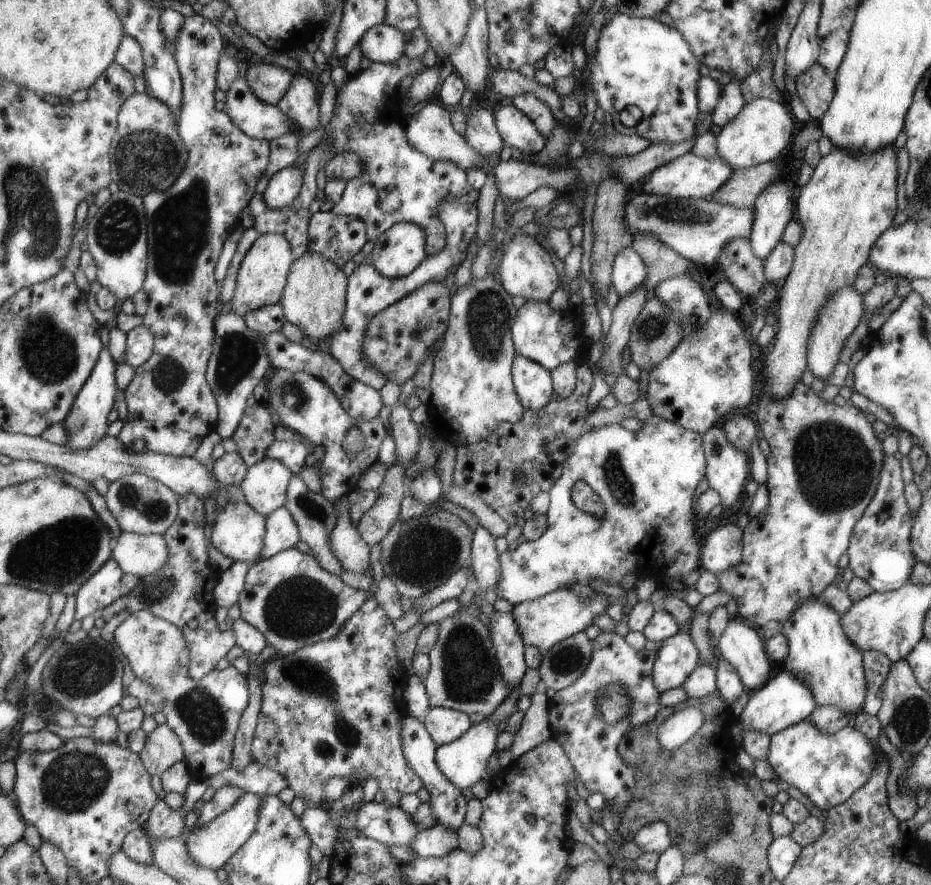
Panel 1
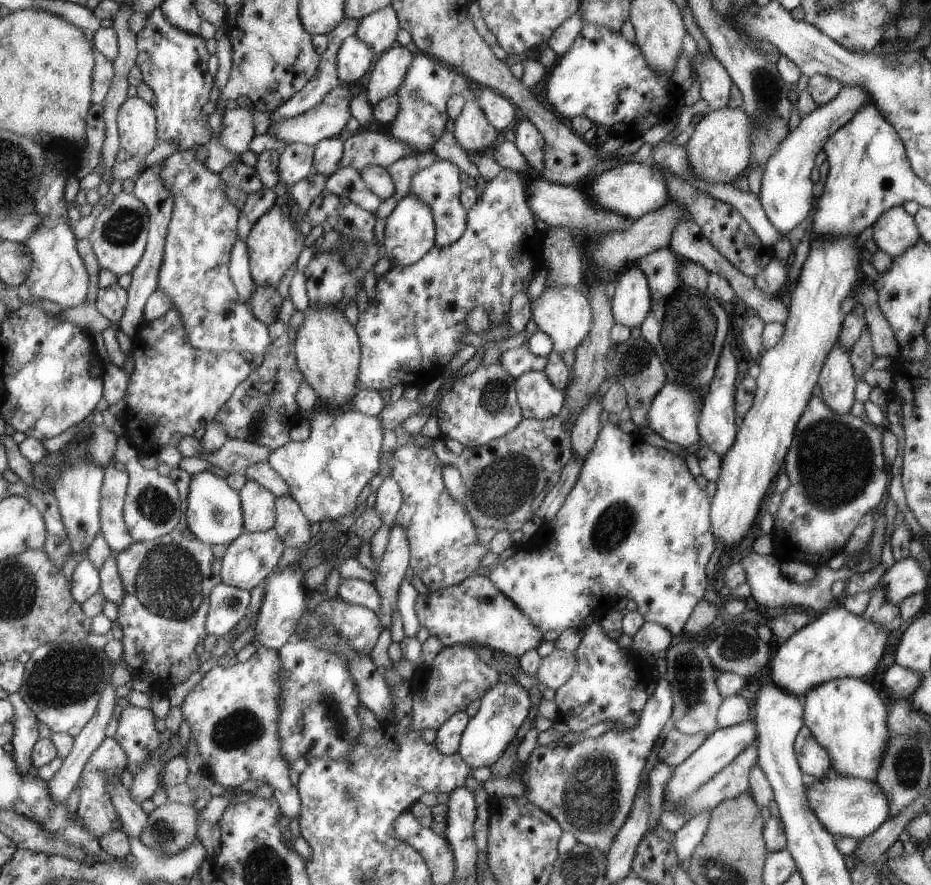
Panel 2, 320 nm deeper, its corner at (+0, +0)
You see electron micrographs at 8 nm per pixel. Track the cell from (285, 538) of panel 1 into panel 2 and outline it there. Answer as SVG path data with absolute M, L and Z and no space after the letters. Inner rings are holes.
M275 528L265 532L249 533L245 531L233 543L225 547L222 582L248 591L255 588L257 584L264 582L275 571L285 548L287 548L286 542L279 536Z

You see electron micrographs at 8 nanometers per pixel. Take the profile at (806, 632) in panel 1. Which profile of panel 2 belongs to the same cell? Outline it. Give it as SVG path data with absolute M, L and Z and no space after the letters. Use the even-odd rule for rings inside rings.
M841 677L812 688L802 699L802 722L815 740L827 751L834 771L842 777L875 781L891 732L887 726L887 707L870 684L868 677Z

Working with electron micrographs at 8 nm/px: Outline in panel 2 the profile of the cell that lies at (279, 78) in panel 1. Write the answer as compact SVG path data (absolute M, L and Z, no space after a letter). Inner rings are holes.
M253 104L247 108L234 108L225 112L221 121L222 129L218 140L232 157L249 150L249 144L255 136L252 111L257 111Z

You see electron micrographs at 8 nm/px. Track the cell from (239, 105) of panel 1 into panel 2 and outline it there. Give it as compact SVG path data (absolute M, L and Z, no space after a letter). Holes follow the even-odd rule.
M341 83L334 89L331 89L329 94L327 94L317 106L311 108L311 110L295 118L274 122L274 127L269 127L268 133L289 144L303 143L307 146L311 145L316 147L323 139L337 137L345 130L347 122L351 120L351 108L349 108L349 106L351 106L351 99L353 96L354 94L350 86Z

